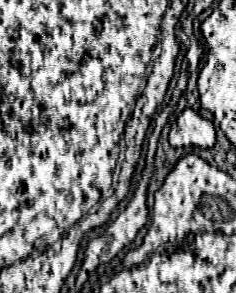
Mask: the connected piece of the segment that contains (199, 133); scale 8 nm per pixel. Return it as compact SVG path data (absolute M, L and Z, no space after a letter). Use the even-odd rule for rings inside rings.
M185 110L177 120L177 130L171 130L169 142L173 144L173 148L185 148L185 146L211 148L215 144L215 128L209 120L201 122L199 116L195 118L193 110ZM187 116L193 116L193 120L189 122Z

